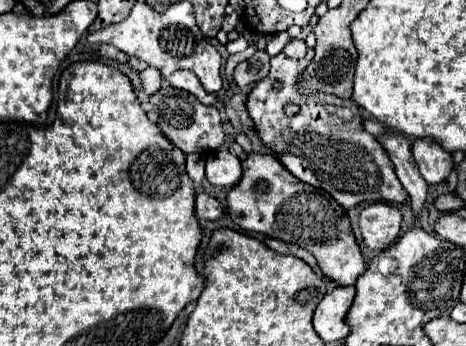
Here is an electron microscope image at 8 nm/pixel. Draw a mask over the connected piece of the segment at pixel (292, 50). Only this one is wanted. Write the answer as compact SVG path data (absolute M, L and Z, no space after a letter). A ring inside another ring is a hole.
M289 40L289 44L283 50L289 58L303 58L307 54L307 44L303 40Z

